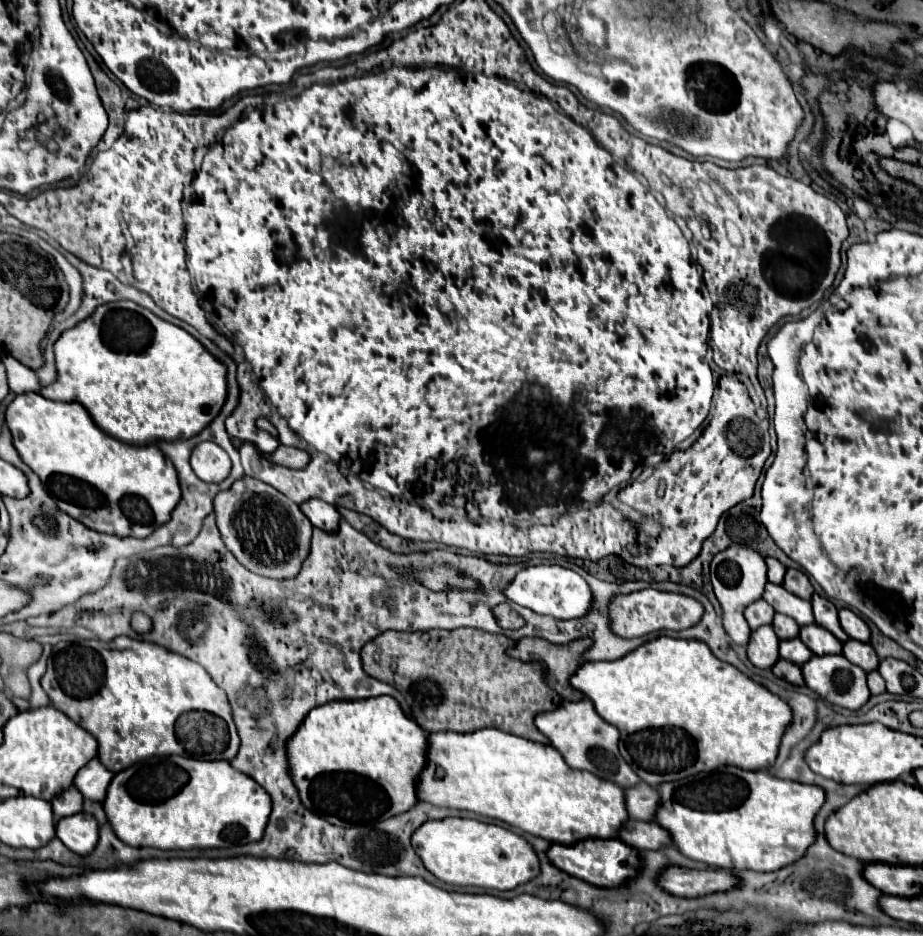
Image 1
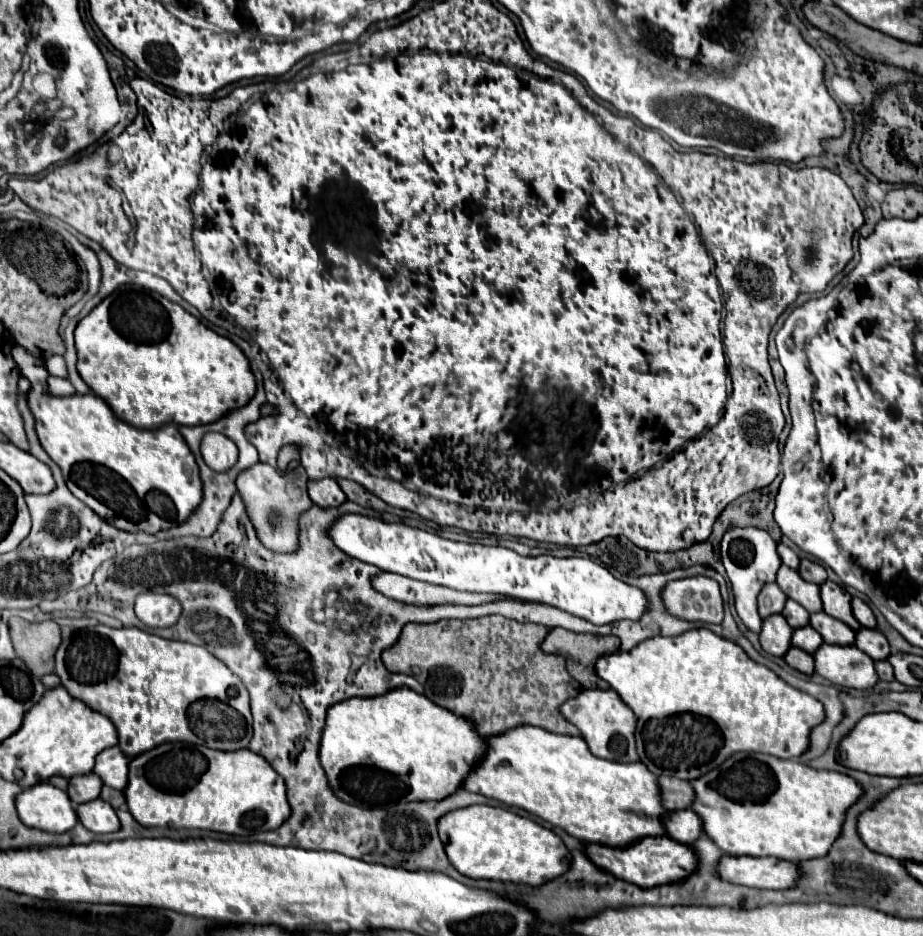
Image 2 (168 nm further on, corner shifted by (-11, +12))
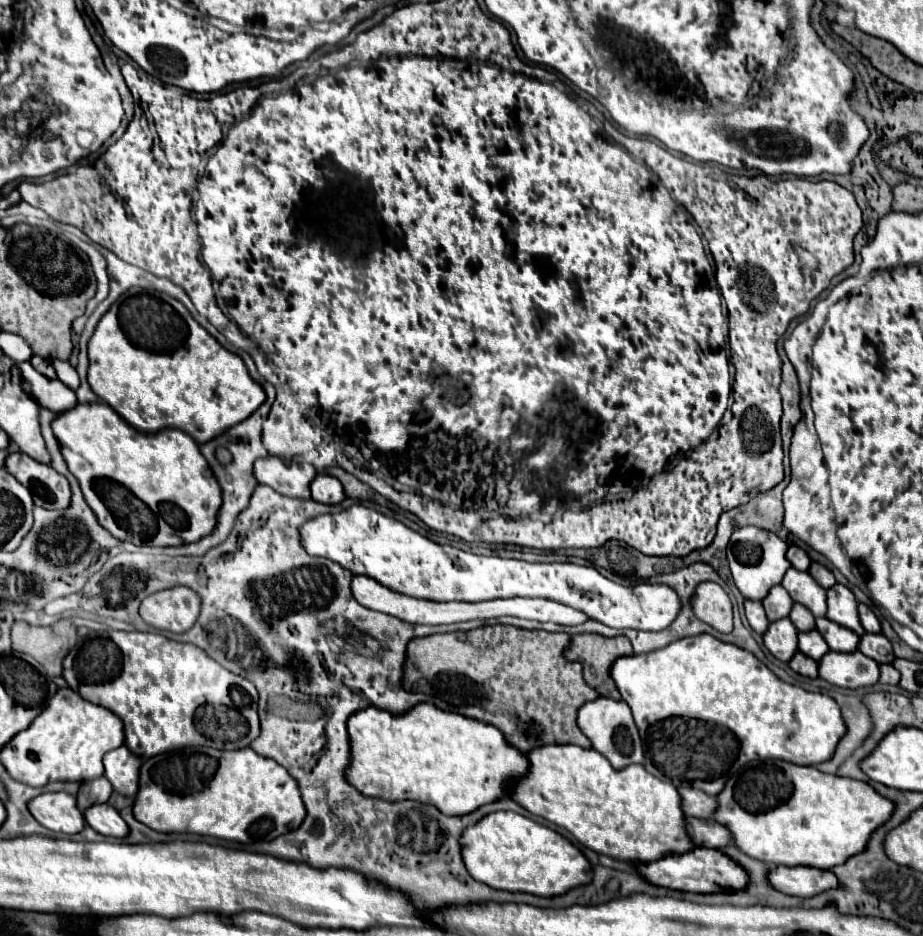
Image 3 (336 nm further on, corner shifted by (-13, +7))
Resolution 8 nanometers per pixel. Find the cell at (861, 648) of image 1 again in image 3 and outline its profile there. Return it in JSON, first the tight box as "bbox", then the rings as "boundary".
{"bbox":[859,634,893,662],"boundary":[[[865,634],[859,642],[859,650],[865,654],[865,656],[877,656],[877,658],[889,658],[887,662],[893,662],[891,656],[893,656],[893,648],[891,648],[891,642],[883,636],[883,634]]]}

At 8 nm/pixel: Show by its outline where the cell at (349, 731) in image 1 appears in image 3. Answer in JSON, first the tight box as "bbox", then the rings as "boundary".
{"bbox":[345,702,527,814],"boundary":[[[419,702],[407,714],[391,714],[379,708],[367,708],[351,714],[347,720],[351,756],[345,772],[347,784],[355,786],[367,798],[385,798],[387,802],[401,800],[419,800],[433,804],[443,814],[467,814],[475,808],[493,802],[505,794],[505,786],[511,778],[523,776],[527,772],[527,758],[513,750],[503,734],[479,720],[471,720],[467,716],[459,716],[453,712],[443,712],[429,702]]]}

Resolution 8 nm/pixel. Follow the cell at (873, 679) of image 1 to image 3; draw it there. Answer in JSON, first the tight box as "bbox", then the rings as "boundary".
{"bbox":[879,664,899,684],"boundary":[[[879,664],[881,670],[881,684],[899,684],[899,672],[891,664]]]}

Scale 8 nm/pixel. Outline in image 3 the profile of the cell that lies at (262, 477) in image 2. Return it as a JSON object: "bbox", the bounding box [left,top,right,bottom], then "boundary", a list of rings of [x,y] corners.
{"bbox":[253,458,317,498],"boundary":[[[259,458],[253,468],[255,480],[259,484],[275,488],[279,494],[291,498],[309,498],[309,484],[317,476],[315,468],[303,458],[293,458],[291,466],[285,466],[279,458]]]}

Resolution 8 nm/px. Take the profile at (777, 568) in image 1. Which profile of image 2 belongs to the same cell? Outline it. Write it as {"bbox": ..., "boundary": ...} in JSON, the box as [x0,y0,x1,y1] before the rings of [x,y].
{"bbox":[777,545,799,569],"boundary":[[[779,545],[777,551],[779,551],[779,557],[781,557],[783,565],[787,565],[787,567],[791,567],[791,569],[797,569],[797,567],[799,567],[799,557],[797,557],[797,553],[795,553],[791,547]]]}

